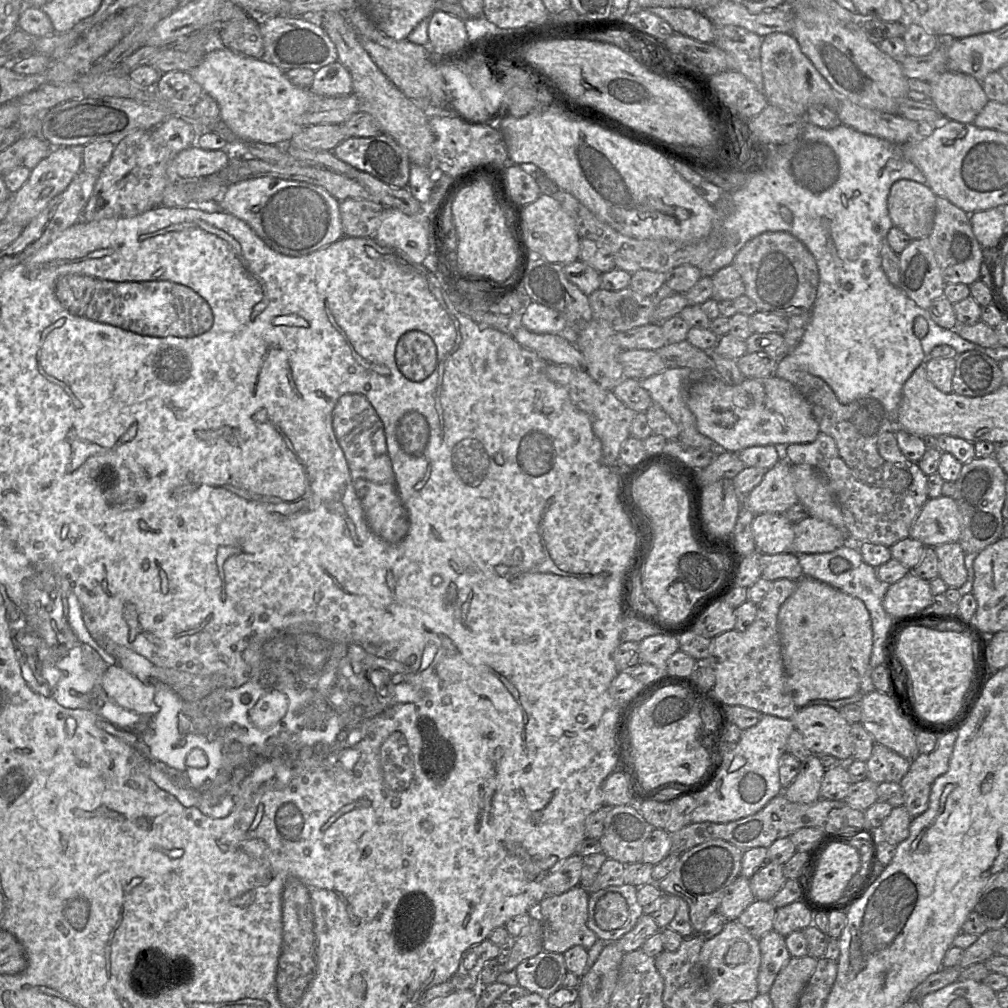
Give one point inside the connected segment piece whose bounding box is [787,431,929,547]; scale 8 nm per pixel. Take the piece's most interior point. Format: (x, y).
(880, 516)

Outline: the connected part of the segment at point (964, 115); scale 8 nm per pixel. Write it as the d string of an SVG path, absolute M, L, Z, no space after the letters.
M947 70L929 83L929 98L946 119L973 123L989 101L981 82L966 73Z

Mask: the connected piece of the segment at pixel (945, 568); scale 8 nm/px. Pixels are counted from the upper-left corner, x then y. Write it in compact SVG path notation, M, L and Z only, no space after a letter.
M958 542L934 547L939 561L939 577L952 588L960 588L967 580L965 553Z

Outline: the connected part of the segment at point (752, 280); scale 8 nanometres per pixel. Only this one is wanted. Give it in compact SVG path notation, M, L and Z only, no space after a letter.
M765 232L754 237L735 255L732 264L742 277L745 295L755 302L758 311L784 317L811 311L819 282L818 267L807 247L790 233Z

